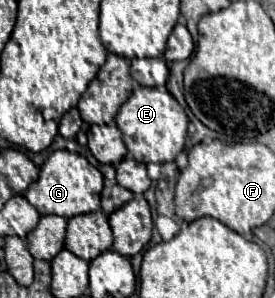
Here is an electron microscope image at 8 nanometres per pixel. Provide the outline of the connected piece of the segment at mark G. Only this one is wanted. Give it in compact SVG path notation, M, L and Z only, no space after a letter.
M68 149L54 151L40 169L38 181L30 183L24 197L38 209L40 215L60 215L70 219L80 213L92 213L100 209L100 191L102 191L102 173L88 163L86 157L72 153Z

